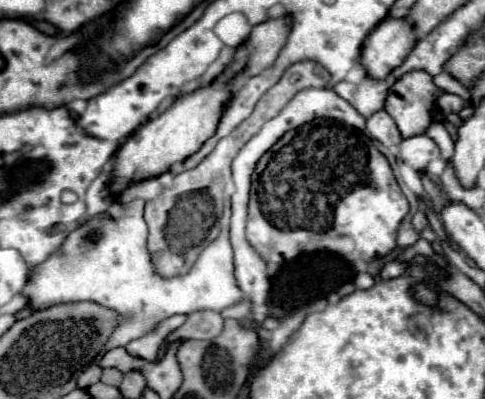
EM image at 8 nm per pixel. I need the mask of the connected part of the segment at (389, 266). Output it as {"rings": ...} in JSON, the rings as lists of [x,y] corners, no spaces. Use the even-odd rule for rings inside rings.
{"rings":[[[393,260],[393,262],[387,262],[387,264],[381,268],[379,276],[381,276],[383,280],[389,280],[389,278],[397,278],[397,276],[403,276],[403,274],[407,272],[407,268],[409,268],[409,262]]]}

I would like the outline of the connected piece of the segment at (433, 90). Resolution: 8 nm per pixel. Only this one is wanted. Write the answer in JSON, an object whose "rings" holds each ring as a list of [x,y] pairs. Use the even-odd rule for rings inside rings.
{"rings":[[[425,70],[407,72],[389,88],[385,110],[395,120],[403,140],[427,132],[439,94],[433,76]]]}

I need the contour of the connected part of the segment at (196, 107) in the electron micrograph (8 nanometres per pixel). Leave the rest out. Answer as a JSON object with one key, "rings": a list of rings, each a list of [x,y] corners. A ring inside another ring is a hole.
{"rings":[[[215,78],[211,84],[179,96],[163,114],[159,114],[157,118],[143,124],[117,152],[111,190],[119,192],[129,182],[159,176],[159,174],[171,170],[173,164],[179,164],[187,156],[195,154],[201,148],[201,144],[215,134],[221,114],[229,104],[231,82],[233,82],[233,78],[227,78],[227,80]]]}

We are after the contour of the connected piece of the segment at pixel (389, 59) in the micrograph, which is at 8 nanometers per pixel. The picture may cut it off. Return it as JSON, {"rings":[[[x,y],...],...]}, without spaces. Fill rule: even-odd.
{"rings":[[[387,16],[363,42],[361,64],[367,74],[385,78],[415,48],[415,26],[407,18]]]}

